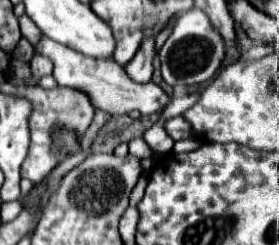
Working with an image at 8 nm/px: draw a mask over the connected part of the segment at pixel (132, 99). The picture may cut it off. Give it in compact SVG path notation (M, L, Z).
M43 36L43 40L39 42L39 46L35 50L41 52L41 54L45 54L45 56L49 56L53 60L53 64L55 64L53 76L55 76L55 80L61 86L79 88L79 90L87 92L89 98L93 100L93 104L97 108L109 112L111 116L115 116L115 114L127 114L131 110L139 110L143 116L157 114L157 112L161 114L171 104L171 96L167 96L157 84L153 84L153 82L135 84L115 60L89 58L85 54L79 54L77 50L61 46L59 42L53 42L47 36Z

